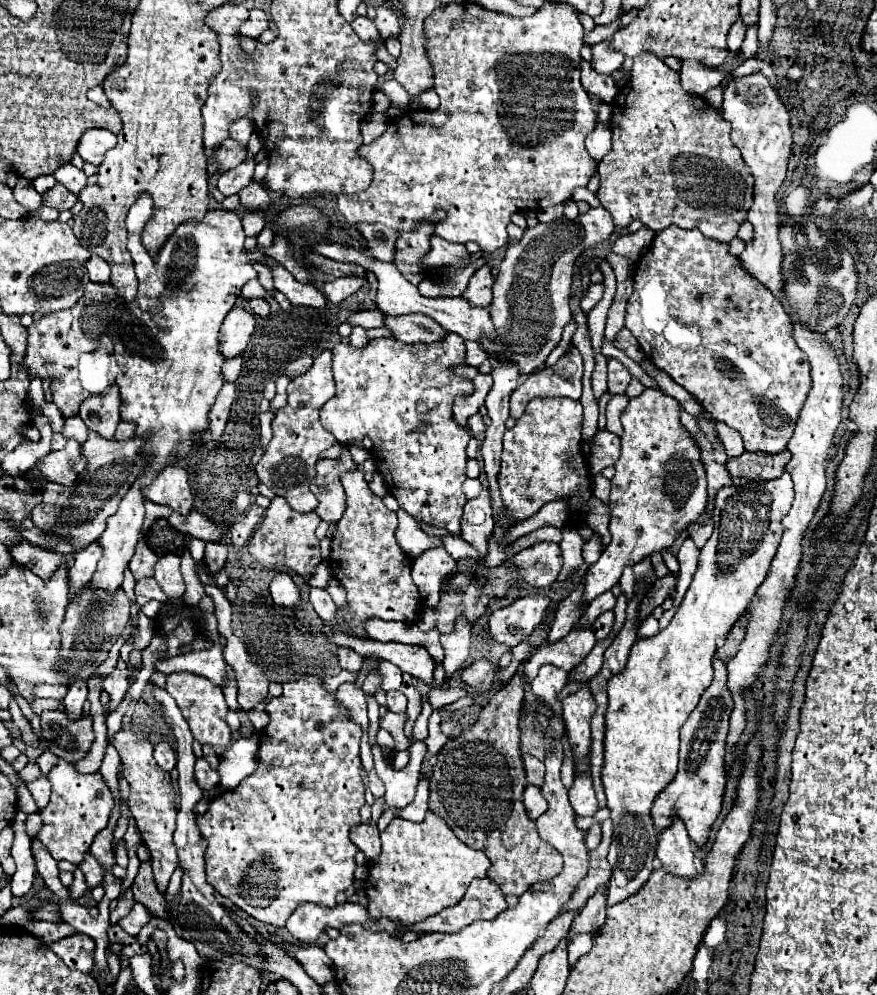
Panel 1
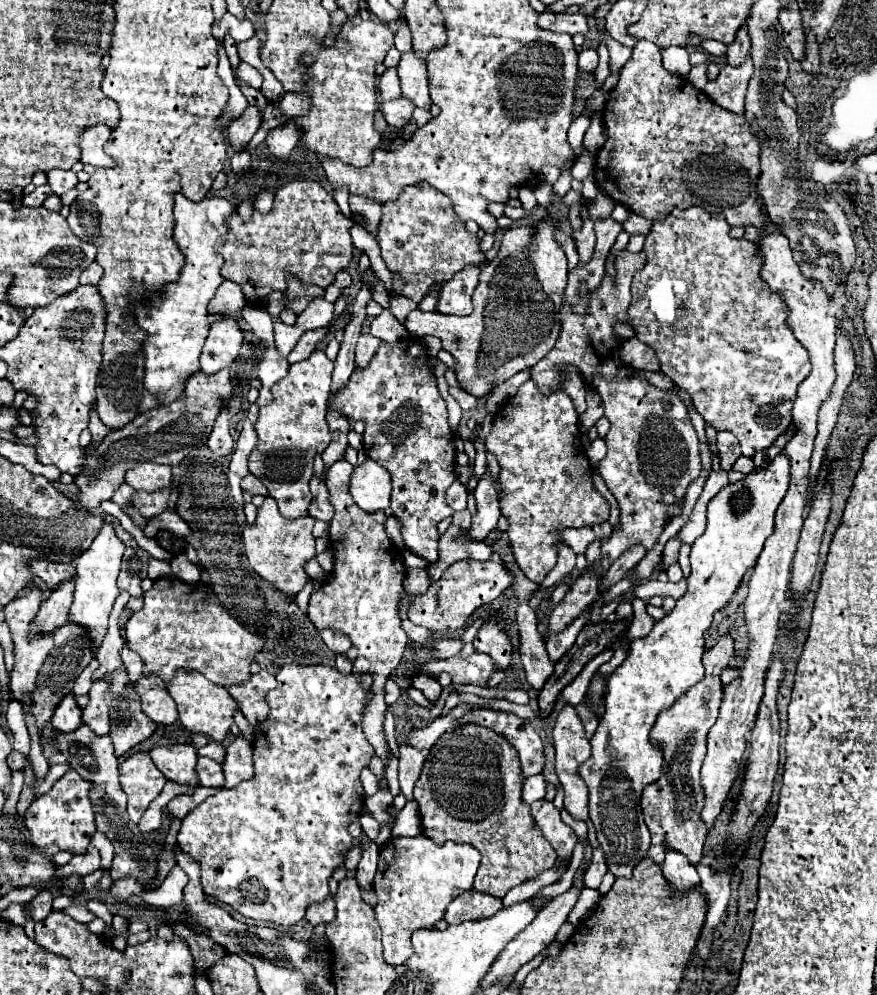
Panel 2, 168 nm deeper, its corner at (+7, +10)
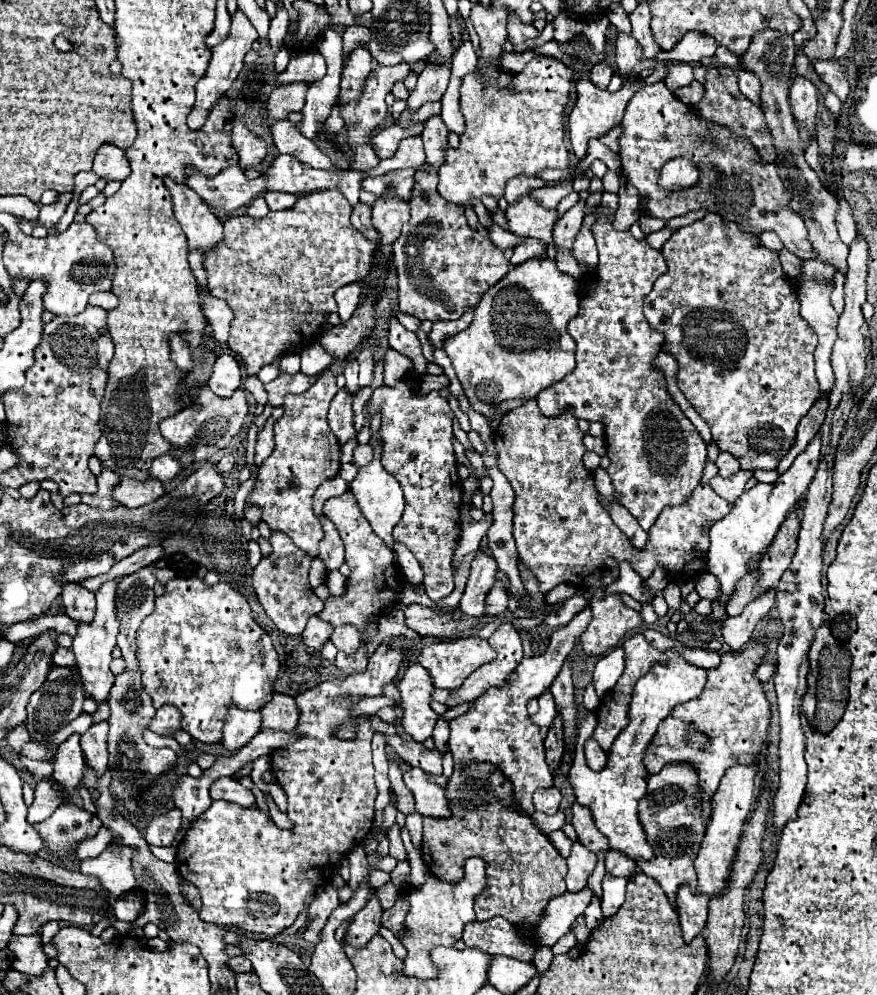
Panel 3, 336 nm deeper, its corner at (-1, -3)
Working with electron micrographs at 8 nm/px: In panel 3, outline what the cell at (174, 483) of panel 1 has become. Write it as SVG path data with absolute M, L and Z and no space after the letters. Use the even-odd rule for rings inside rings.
M121 478L119 484L113 488L111 498L127 508L139 508L145 504L155 502L163 494L163 484L155 478L147 482L135 482L131 478Z

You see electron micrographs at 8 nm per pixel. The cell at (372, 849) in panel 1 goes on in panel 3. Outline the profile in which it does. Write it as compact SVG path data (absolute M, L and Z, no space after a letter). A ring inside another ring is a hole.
M371 894L371 900L367 902L367 906L353 916L353 922L347 928L343 942L347 942L349 946L355 946L355 948L363 948L379 932L381 914L383 914L383 910L377 902L377 896Z

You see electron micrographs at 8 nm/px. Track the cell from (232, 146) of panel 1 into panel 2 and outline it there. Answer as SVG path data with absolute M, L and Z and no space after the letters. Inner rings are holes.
M249 107L239 119L231 121L229 129L227 129L227 141L235 151L243 151L247 147L247 143L251 141L251 137L255 135L255 131L259 129L261 123L261 111L255 107Z

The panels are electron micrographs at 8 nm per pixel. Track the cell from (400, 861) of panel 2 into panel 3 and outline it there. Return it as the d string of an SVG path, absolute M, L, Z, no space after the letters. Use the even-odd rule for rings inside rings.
M469 858L465 862L463 882L445 884L437 882L437 878L431 878L431 874L427 874L427 882L421 888L409 886L407 898L411 902L411 914L407 914L407 934L399 938L407 948L407 958L403 960L407 976L437 978L437 968L431 962L431 948L453 946L457 940L461 940L465 924L475 922L473 900L475 894L483 890L483 884L485 884L485 862L481 858Z

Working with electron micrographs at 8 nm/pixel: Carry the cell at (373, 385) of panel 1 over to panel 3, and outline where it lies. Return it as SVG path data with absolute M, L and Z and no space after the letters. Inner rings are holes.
M399 380L393 388L377 388L371 396L371 402L367 404L369 416L381 410L383 422L381 422L381 436L383 436L383 468L397 478L397 482L403 488L405 494L405 512L397 526L393 528L395 542L405 544L413 556L419 560L423 572L425 572L425 594L439 602L441 598L449 596L453 592L453 550L457 546L459 534L461 534L461 478L457 476L457 462L453 454L453 412L445 398L441 398L439 392L429 392L425 396L415 396L417 382L415 380Z

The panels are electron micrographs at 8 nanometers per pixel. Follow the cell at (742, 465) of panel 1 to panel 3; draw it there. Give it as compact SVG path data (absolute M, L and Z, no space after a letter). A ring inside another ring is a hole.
M823 396L823 398L819 398L819 400L811 406L811 410L803 416L803 420L799 422L799 428L797 428L797 438L795 438L793 448L789 450L789 454L787 454L787 456L779 462L779 466L777 466L777 472L779 472L779 474L787 472L787 468L793 464L793 460L805 450L805 446L809 444L809 440L819 432L823 420L825 420L827 406L829 406L829 398Z

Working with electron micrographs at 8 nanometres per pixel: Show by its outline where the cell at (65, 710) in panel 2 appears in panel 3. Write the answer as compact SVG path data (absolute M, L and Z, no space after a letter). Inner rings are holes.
M79 734L69 736L63 744L57 746L53 764L55 764L53 780L63 788L63 794L71 794L81 786L85 762L79 746Z

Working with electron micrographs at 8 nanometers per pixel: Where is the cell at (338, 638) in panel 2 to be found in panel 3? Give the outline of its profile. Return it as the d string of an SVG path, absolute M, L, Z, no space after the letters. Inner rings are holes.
M337 626L333 636L331 636L331 642L337 646L337 650L345 652L345 654L353 654L357 648L359 648L359 630L355 626Z

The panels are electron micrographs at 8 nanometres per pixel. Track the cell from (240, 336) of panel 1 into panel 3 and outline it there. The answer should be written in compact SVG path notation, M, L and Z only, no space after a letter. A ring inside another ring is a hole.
M221 354L215 360L207 386L215 396L229 398L241 386L241 378L243 378L243 366L239 366L237 358L233 354Z

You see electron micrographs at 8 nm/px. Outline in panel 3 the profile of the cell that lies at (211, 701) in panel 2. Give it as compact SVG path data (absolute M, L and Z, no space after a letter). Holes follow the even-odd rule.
M229 706L227 722L223 726L223 746L227 750L243 748L257 732L261 730L261 714L245 712L235 706Z

